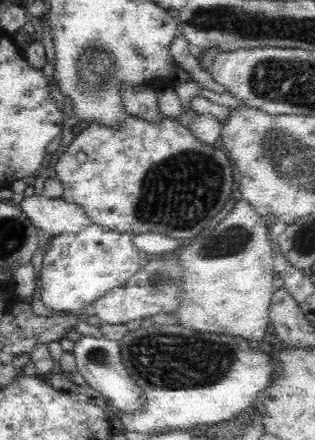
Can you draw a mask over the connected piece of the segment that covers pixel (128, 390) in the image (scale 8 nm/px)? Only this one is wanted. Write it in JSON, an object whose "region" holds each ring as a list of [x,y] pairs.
{"region":[[[79,335],[74,341],[73,354],[76,358],[77,370],[83,375],[85,381],[101,393],[101,396],[112,403],[121,413],[125,410],[135,410],[143,402],[141,389],[128,375],[124,362],[120,357],[120,344],[116,340],[107,338],[94,338],[93,336]]]}

